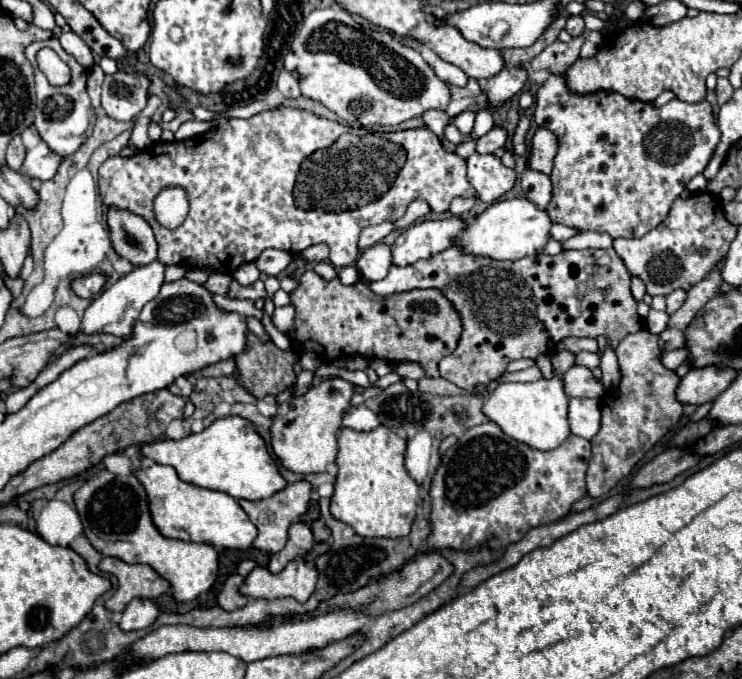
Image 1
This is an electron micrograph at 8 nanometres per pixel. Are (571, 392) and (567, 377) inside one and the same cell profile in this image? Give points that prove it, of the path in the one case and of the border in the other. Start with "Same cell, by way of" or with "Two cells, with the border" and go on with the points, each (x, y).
Same cell, by way of (571, 385)

